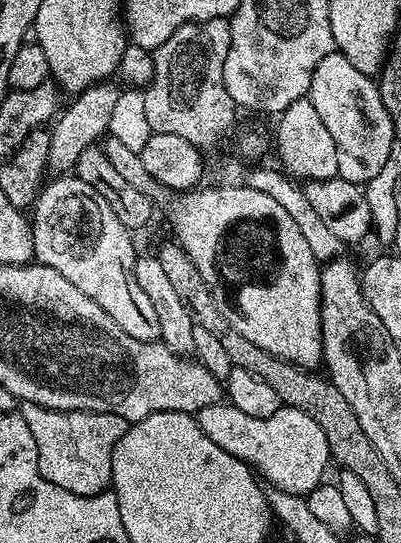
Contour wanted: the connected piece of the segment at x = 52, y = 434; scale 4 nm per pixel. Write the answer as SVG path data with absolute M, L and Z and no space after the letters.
M26 401L19 405L18 413L32 431L37 466L46 481L82 497L95 496L111 485L112 450L130 428L126 419L107 412L56 411Z

